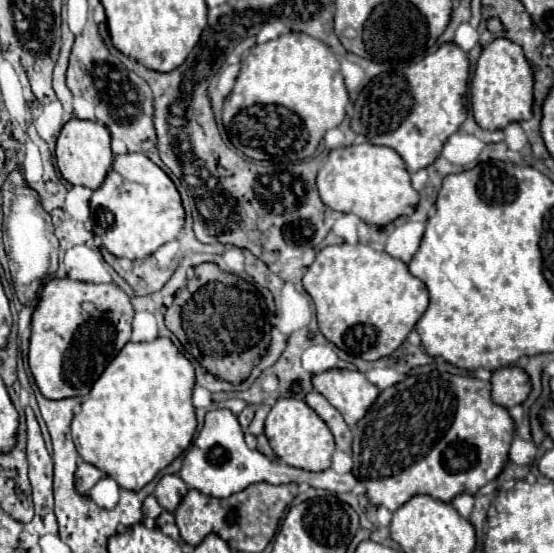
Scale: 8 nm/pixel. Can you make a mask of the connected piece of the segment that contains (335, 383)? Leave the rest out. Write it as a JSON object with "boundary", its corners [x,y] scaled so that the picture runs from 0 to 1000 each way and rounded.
{"boundary":[[[590,669],[565,680],[565,702],[605,734],[630,774],[659,752],[666,734],[684,716],[684,702],[670,694],[648,669]]]}

